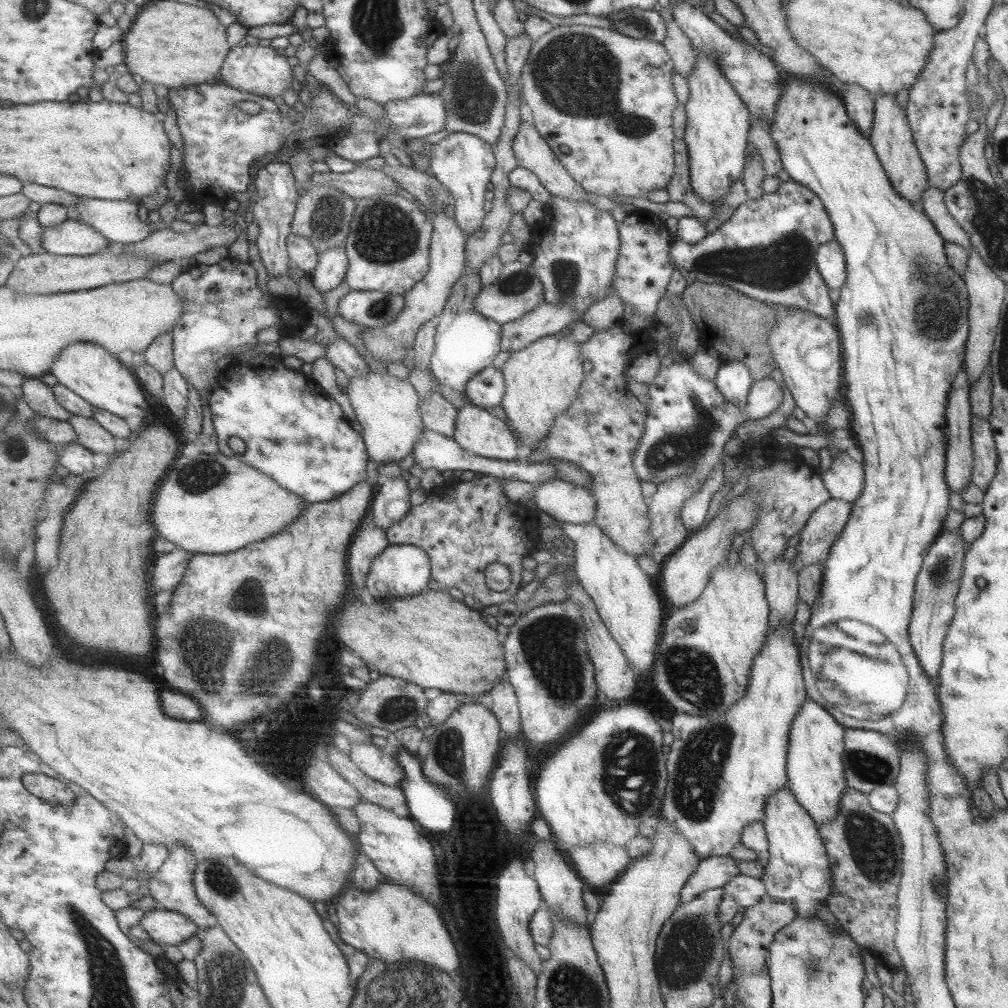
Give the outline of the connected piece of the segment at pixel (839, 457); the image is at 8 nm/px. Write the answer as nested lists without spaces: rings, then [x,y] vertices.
[[[839,451],[834,454],[831,467],[822,473],[822,478],[831,498],[853,503],[860,498],[864,488],[864,465],[854,461],[848,453]]]

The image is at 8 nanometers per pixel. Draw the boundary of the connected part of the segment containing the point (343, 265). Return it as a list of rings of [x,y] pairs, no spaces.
[[[339,246],[322,251],[320,264],[312,274],[314,286],[323,294],[334,288],[340,288],[344,282],[347,282],[350,265],[351,258],[345,247]]]

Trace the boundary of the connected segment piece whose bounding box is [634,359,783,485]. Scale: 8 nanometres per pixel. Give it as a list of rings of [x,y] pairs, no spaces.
[[[685,359],[683,362],[672,363],[670,367],[661,367],[661,371],[652,381],[648,384],[649,386],[649,406],[647,409],[647,420],[645,432],[642,436],[642,440],[639,442],[639,448],[635,450],[634,454],[634,467],[639,475],[639,478],[646,482],[654,482],[656,485],[659,485],[661,482],[669,481],[674,477],[683,477],[684,475],[691,475],[696,473],[699,476],[699,479],[706,480],[709,474],[715,469],[717,462],[721,459],[721,456],[724,455],[724,444],[730,440],[731,435],[734,433],[735,428],[740,425],[741,422],[745,420],[758,420],[758,418],[766,418],[771,412],[773,412],[782,402],[782,385],[780,382],[767,377],[759,381],[755,381],[751,386],[750,394],[748,395],[748,402],[746,406],[734,406],[731,402],[726,402],[723,394],[719,391],[715,385],[714,378],[702,378],[692,367],[691,361]]]

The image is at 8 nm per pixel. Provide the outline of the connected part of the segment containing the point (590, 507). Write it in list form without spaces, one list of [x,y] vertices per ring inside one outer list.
[[[561,478],[540,483],[536,500],[540,510],[558,522],[592,523],[598,514],[595,495],[590,489]]]

